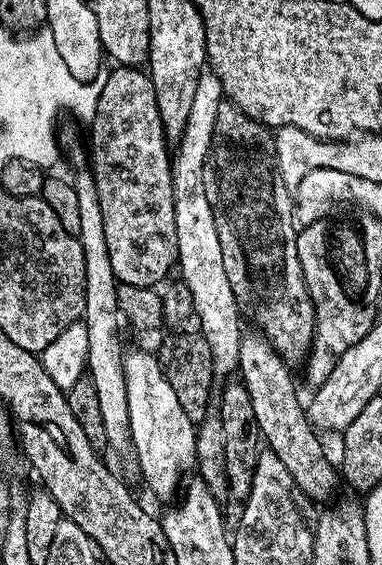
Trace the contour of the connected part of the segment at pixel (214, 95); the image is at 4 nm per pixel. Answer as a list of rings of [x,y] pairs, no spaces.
[[[208,70],[205,71],[198,78],[198,90],[194,93],[194,102],[190,109],[190,118],[186,118],[184,123],[184,130],[180,133],[180,138],[178,143],[174,148],[174,155],[171,157],[172,162],[172,189],[174,190],[174,222],[176,223],[176,254],[178,257],[178,272],[184,275],[184,280],[182,280],[183,287],[188,289],[190,298],[192,299],[192,312],[194,313],[194,320],[196,320],[200,325],[198,325],[198,331],[201,336],[206,338],[206,342],[210,346],[210,354],[212,355],[212,370],[217,377],[224,376],[227,377],[229,374],[235,373],[239,369],[240,363],[238,362],[238,346],[240,345],[240,333],[242,331],[242,317],[240,314],[240,307],[236,305],[236,299],[234,298],[234,290],[230,290],[230,278],[226,278],[226,266],[222,266],[222,242],[218,242],[218,226],[214,226],[214,214],[210,210],[210,201],[206,199],[206,186],[204,185],[204,167],[206,166],[206,158],[208,157],[208,151],[210,150],[210,142],[214,138],[214,118],[218,118],[218,110],[220,109],[222,101],[225,99],[224,87],[222,82],[216,73]]]

